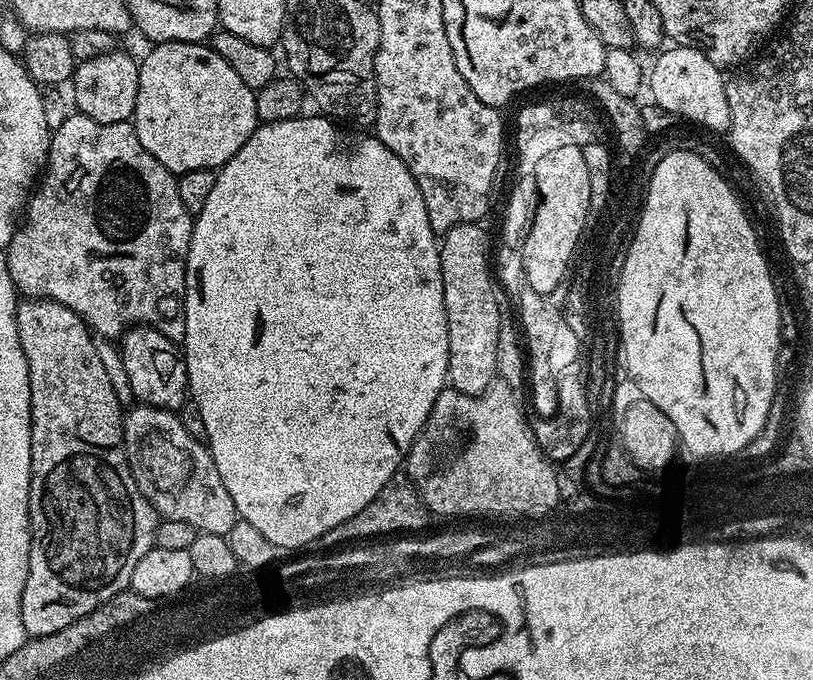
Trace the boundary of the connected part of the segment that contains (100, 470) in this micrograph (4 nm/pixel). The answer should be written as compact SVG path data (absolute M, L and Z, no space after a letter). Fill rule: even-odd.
M24 298L17 303L16 321L18 322L18 338L22 342L22 354L26 354L26 366L30 370L30 414L32 429L30 430L30 458L32 459L32 477L30 478L30 498L28 499L28 521L32 537L30 538L30 562L26 574L26 586L22 590L22 626L29 637L57 634L71 623L78 622L84 615L90 614L120 592L131 585L134 566L138 566L138 558L154 547L158 513L145 496L138 490L134 478L130 474L128 459L124 457L121 445L124 442L124 412L114 394L109 375L102 366L101 359L95 350L93 333L82 317L74 310L62 306L53 300L43 298Z

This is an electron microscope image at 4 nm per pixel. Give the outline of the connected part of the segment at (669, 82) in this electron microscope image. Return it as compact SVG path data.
M668 46L657 56L660 57L653 62L652 68L650 64L650 71L646 76L647 91L649 93L652 91L651 103L657 104L663 110L668 110L670 114L674 114L681 121L686 122L686 110L688 110L688 106L692 106L690 102L708 100L708 104L702 104L702 108L698 108L698 110L702 110L702 116L700 116L702 123L699 127L716 134L716 122L718 122L718 134L727 133L728 128L732 125L732 111L730 102L726 102L725 73L716 68L714 62L710 62L710 58L706 58L706 54L693 48Z

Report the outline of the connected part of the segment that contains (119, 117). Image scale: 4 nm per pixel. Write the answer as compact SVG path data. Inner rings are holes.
M123 50L79 61L70 81L75 111L81 116L94 118L94 122L131 121L136 114L139 73L137 57L127 56Z

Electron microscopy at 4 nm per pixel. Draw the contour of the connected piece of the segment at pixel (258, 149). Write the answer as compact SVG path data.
M301 114L301 115L299 115L299 116L297 116L297 117L296 117L296 119L295 119L295 120L283 120L283 121L282 121L282 122L274 122L274 123L273 123L273 124L266 124L266 123L261 123L261 124L260 124L260 125L259 125L259 126L257 126L257 128L256 128L256 129L255 129L255 130L254 130L254 134L250 134L250 138L249 138L249 139L248 139L248 141L247 141L247 142L246 142L246 146L242 146L242 150L238 150L238 154L234 154L234 158L230 158L230 162L226 162L226 163L225 163L225 164L223 164L223 166L222 166L222 167L220 167L220 169L218 169L218 171L217 171L217 172L216 172L216 181L215 181L215 182L214 182L214 187L213 187L213 189L212 189L212 192L211 192L211 194L210 194L210 195L209 195L209 198L208 198L208 200L207 200L207 201L206 201L206 206L202 206L202 210L201 210L201 211L200 211L200 213L198 213L198 214L197 214L197 216L195 216L195 217L194 217L194 219L193 219L193 222L192 222L192 237L191 237L191 238L190 238L190 246L189 246L189 247L188 247L188 265L187 265L187 266L186 266L186 294L185 294L185 295L184 295L184 313L185 313L185 314L186 314L186 334L185 334L185 335L184 335L184 339L183 339L183 341L182 341L182 355L183 355L183 358L184 358L184 365L185 365L185 366L186 366L186 370L187 370L187 371L188 371L188 392L189 392L189 393L190 393L190 400L191 400L191 403L193 403L193 404L196 404L196 405L197 405L197 406L198 406L198 414L202 414L202 426L206 426L206 434L205 434L205 435L204 435L204 440L205 440L205 441L206 441L206 443L207 443L207 446L208 446L208 452L209 452L209 453L210 453L210 454L211 454L211 456L212 456L212 457L213 457L213 458L214 458L214 466L218 466L218 474L222 474L222 486L226 486L226 490L230 490L230 498L234 498L234 506L235 506L235 507L236 507L236 510L237 510L237 513L238 513L238 516L239 516L239 519L241 519L241 520L245 520L245 521L246 521L246 522L250 522L250 526L255 526L255 527L256 527L256 529L258 529L258 534L266 534L266 538L270 538L270 542L274 542L274 543L275 543L275 544L276 544L276 545L278 545L278 546L279 546L279 547L280 547L280 548L281 548L281 549L282 549L282 550L288 550L288 548L304 548L304 547L306 547L306 546L307 546L307 544L313 544L313 545L315 545L315 544L316 544L316 543L317 543L317 542L318 542L318 541L319 541L319 540L320 540L320 539L321 539L321 538L322 538L322 534L326 534L326 530L334 530L334 526L342 526L342 522L346 522L346 521L347 521L347 520L349 520L349 519L350 519L350 518L354 518L354 514L358 514L358 513L359 513L359 512L361 512L361 510L363 510L363 508L364 508L364 507L365 507L365 506L367 506L367 505L368 505L368 504L369 504L369 503L370 503L370 502L371 502L371 500L372 500L372 499L373 499L373 498L374 498L374 497L376 497L376 496L377 496L377 495L378 495L378 494L379 494L379 492L380 492L380 491L382 491L382 489L384 489L384 488L385 488L385 486L387 486L387 485L388 485L388 484L389 484L389 482L390 482L390 481L391 481L391 480L393 480L393 478L394 478L394 477L395 477L395 476L396 476L396 475L397 475L397 473L399 473L399 472L396 472L396 471L398 471L398 470L399 470L399 468L400 468L400 471L401 471L401 468L402 468L402 465L403 465L403 464L404 464L404 463L405 463L405 460L406 460L406 457L407 457L407 454L408 454L408 451L409 451L409 450L411 450L411 449L412 449L412 443L413 443L413 442L415 442L415 440L416 440L416 435L418 435L418 434L419 434L419 433L420 433L420 431L421 431L421 430L422 430L422 426L423 426L423 425L424 425L424 423L425 423L425 422L426 422L426 418L430 418L430 410L431 410L431 409L432 409L432 407L433 407L433 406L434 406L434 402L435 402L435 401L436 401L436 399L437 399L437 398L438 398L438 394L439 394L439 393L440 393L440 392L443 392L443 391L444 391L444 389L445 389L445 387L446 387L446 385L447 385L447 384L448 384L448 319L447 319L447 318L446 318L446 306L445 306L445 305L444 305L444 287L443 287L443 286L442 286L442 270L441 270L441 269L440 269L440 245L439 245L439 243L438 243L438 234L437 234L437 232L436 232L436 231L434 231L434 229L432 229L432 227L431 227L431 226L430 226L430 218L429 218L429 217L428 217L428 215L427 215L427 214L426 214L426 202L425 202L425 201L424 201L424 199L423 199L423 198L422 198L422 190L418 190L418 182L414 182L414 178L413 178L413 177L412 177L412 175L411 175L411 174L410 174L410 170L409 170L409 169L408 169L408 168L407 168L407 166L406 166L406 165L405 165L405 164L404 164L404 163L403 163L403 162L402 162L402 158L398 158L398 154L394 154L394 153L393 153L393 152L392 152L392 151L390 151L390 150L389 150L389 149L388 149L388 148L387 148L387 146L385 146L385 145L384 145L384 144L383 144L383 142L381 142L381 140L377 140L377 139L376 139L376 137L375 137L375 135L372 135L372 134L368 134L368 136L363 136L363 134L362 134L362 133L360 133L360 132L363 132L363 131L360 131L360 130L344 130L344 131L348 131L348 132L339 132L339 130L338 130L338 129L336 129L336 128L339 128L339 127L337 127L337 125L336 125L336 124L335 124L335 123L333 123L333 121L332 121L332 120L331 120L331 119L329 119L329 117L327 117L327 116L325 116L325 115L323 115L323 114L315 114L315 115L316 115L316 116L307 116L307 114Z

